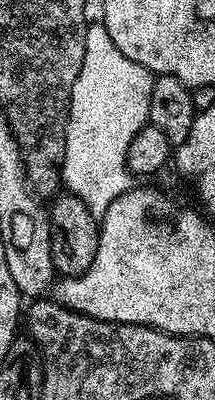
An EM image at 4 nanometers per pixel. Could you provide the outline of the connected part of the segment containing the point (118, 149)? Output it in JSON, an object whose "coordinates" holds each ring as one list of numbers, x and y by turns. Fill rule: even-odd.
{"coordinates":[[102,22,88,23,85,62,81,62,81,74,77,74,67,115,63,184,66,191,81,198,81,202,85,202,85,206,89,206,97,218,106,215,108,206,132,187,133,174,127,165,127,155,133,138,137,138,140,130,149,123,149,98,153,94,154,85,155,76,145,66,141,66,141,62,133,62,133,58,125,58,125,54,117,50]]}

